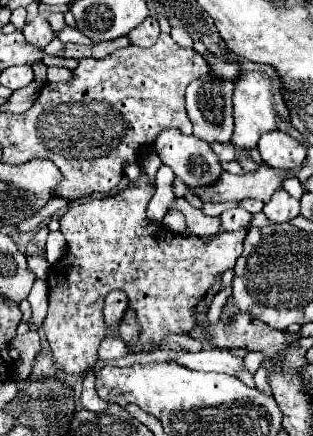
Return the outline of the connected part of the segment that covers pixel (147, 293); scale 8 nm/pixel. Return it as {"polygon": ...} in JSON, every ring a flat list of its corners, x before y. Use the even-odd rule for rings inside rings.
{"polygon":[[141,172,139,182,131,182,123,192,109,198,79,200,59,218,67,252,49,268,49,312,43,322,59,370,69,374,85,372,99,360,97,350,103,338,109,332,119,336,119,324,109,330,103,318,105,298,111,290,125,292,127,310,135,310,139,318,139,342,127,346,127,350,143,352,161,344,167,336,189,334,197,326,195,310,199,302,215,278,231,270,241,256,245,228,221,232,209,242,201,242,193,234,175,234,165,224,147,218,151,192,155,192,155,184]]}

